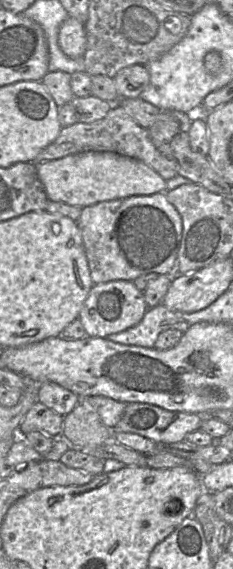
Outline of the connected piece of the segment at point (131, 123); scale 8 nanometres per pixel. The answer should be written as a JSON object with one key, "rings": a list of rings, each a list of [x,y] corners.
{"rings":[[[114,104],[101,120],[92,123],[77,122],[70,126],[63,126],[57,138],[41,150],[32,162],[39,165],[44,161],[88,151],[114,152],[139,160],[155,170],[166,181],[178,175],[174,164],[155,147],[147,129],[137,124],[119,104]]]}

